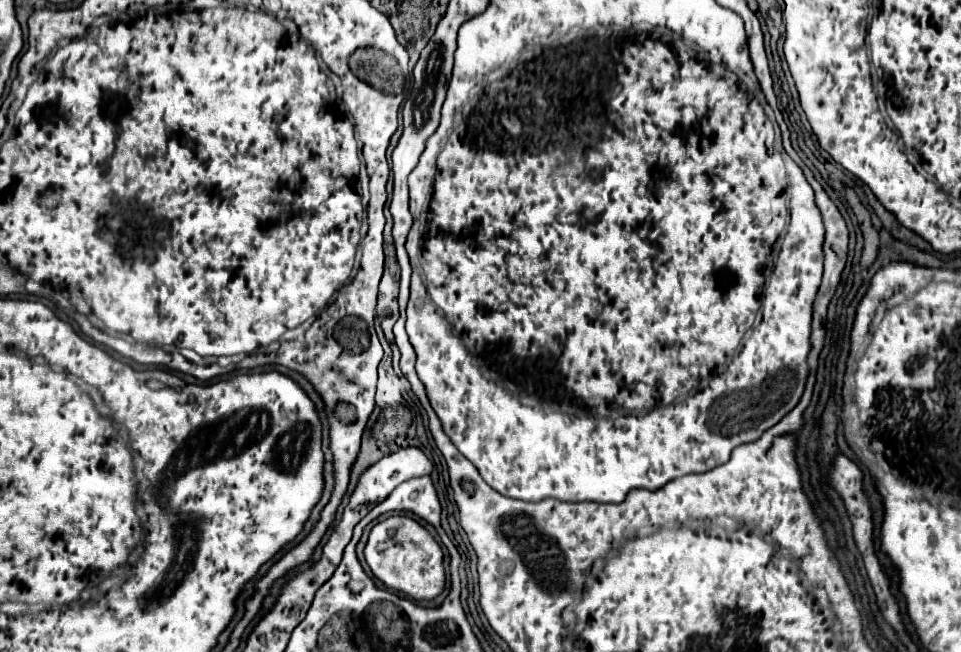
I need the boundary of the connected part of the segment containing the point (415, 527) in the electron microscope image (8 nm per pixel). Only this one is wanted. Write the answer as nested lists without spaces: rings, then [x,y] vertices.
[[[393,516],[379,522],[365,546],[365,560],[371,572],[389,588],[407,594],[413,600],[431,600],[441,594],[445,586],[443,552],[433,536],[415,520],[407,516]]]

